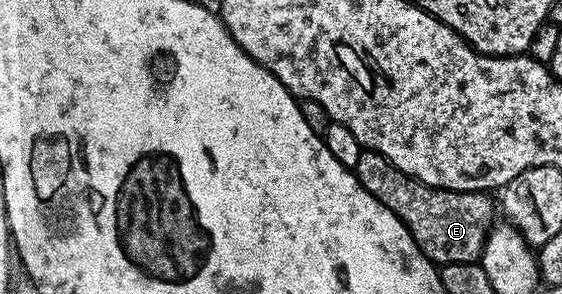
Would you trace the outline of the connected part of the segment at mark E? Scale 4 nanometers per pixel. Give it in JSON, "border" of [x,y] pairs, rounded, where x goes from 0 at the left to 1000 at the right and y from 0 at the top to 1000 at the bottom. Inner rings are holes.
{"border":[[[653,507],[642,510],[630,578],[644,633],[665,673],[680,684],[694,724],[715,748],[730,806],[737,806],[744,847],[751,847],[763,888],[788,901],[852,884],[868,793],[879,769],[875,741],[886,731],[886,704],[874,660],[859,650],[788,650],[778,636],[762,636],[715,588],[715,575],[708,575],[673,517]]]}

